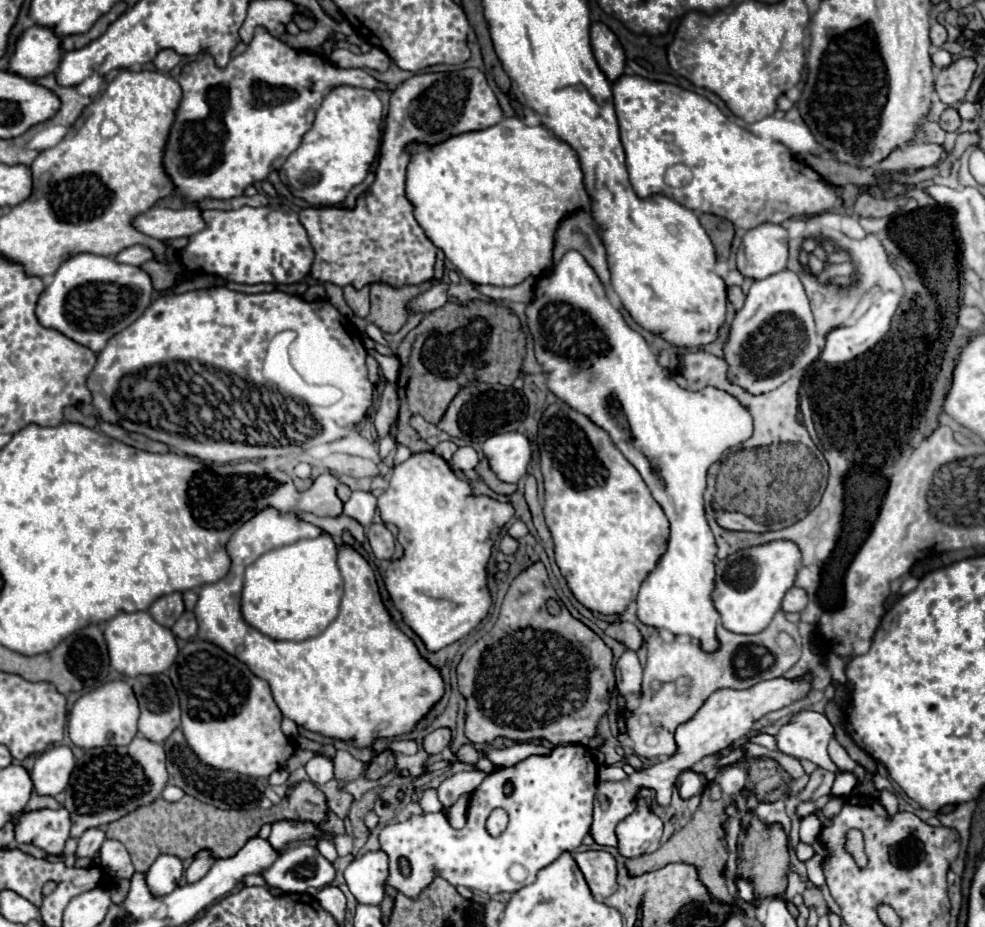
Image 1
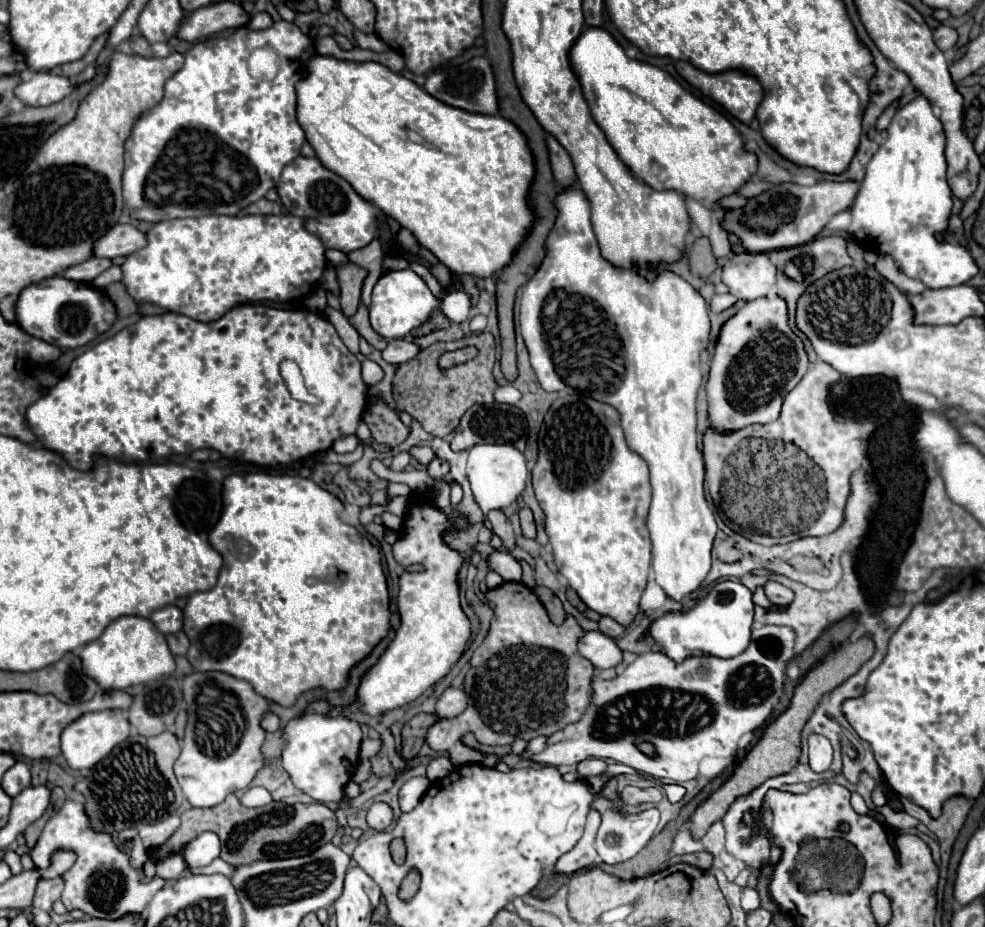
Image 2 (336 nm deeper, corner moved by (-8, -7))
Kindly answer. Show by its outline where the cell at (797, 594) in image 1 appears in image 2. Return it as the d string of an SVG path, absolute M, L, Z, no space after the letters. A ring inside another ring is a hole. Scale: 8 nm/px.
M768 583L764 587L764 591L766 591L768 599L776 607L786 607L786 605L790 605L794 601L794 591L788 589L788 587L784 587L784 585L780 585L780 583Z

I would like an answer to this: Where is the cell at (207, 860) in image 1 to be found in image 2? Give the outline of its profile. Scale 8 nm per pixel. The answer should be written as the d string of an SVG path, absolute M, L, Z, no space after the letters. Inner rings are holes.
M172 855L172 859L166 859L164 863L158 863L156 865L156 875L170 881L170 879L178 879L182 873L184 873L184 859L182 855Z

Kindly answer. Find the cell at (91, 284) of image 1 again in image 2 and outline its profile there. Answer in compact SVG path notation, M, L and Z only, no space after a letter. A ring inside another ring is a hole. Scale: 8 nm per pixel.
M62 275L44 279L32 287L26 287L16 303L16 321L28 335L54 343L62 349L84 347L98 335L106 333L118 319L116 305L96 287L88 283L76 283Z

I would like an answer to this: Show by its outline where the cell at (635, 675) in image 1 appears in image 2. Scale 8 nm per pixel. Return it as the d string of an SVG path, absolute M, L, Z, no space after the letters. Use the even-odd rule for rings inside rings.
M588 631L578 643L578 651L594 667L600 667L600 669L616 667L622 663L622 649L616 645L612 637L598 631Z

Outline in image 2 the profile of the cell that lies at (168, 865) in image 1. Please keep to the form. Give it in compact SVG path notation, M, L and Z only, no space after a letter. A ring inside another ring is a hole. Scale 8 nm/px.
M202 833L184 847L184 861L188 867L210 865L220 855L220 841L216 833Z

